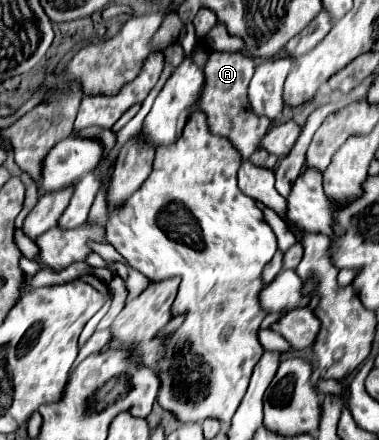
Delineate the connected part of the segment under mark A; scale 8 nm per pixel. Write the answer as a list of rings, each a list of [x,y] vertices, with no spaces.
[[[212,51],[210,53],[210,61],[204,67],[206,71],[206,91],[202,93],[202,101],[200,101],[200,109],[206,113],[208,117],[208,125],[210,131],[216,135],[222,135],[226,139],[232,141],[232,145],[242,153],[244,161],[258,149],[262,137],[268,131],[270,119],[268,117],[256,117],[250,109],[248,103],[248,83],[250,77],[254,75],[254,59],[246,57],[244,53],[218,53]]]

